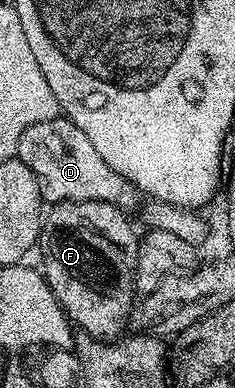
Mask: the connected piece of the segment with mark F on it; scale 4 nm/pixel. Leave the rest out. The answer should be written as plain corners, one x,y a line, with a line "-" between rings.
68,200
52,205
43,216
39,244
42,249
45,247
45,280
55,298
59,298
61,308
70,321
76,327
78,324
80,331
94,340
116,341
126,331
135,307
133,279
137,269
139,232
133,229
132,222
125,216
128,215
114,204
98,200

